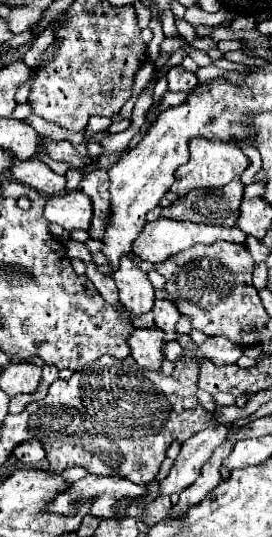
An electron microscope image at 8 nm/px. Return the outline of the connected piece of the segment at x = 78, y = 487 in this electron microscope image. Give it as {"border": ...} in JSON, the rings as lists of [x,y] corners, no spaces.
{"border":[[[86,475],[84,479],[76,481],[70,485],[70,489],[62,495],[58,495],[58,499],[52,501],[52,505],[48,507],[48,511],[52,513],[60,513],[60,515],[72,515],[74,511],[70,509],[70,503],[76,499],[88,499],[88,497],[96,497],[94,507],[92,507],[92,515],[100,517],[100,519],[108,519],[112,515],[116,515],[116,505],[124,499],[130,499],[132,505],[126,509],[126,513],[130,515],[132,509],[136,507],[136,497],[140,497],[146,491],[146,487],[140,487],[136,483],[132,483],[126,477],[116,477],[116,475]]]}

